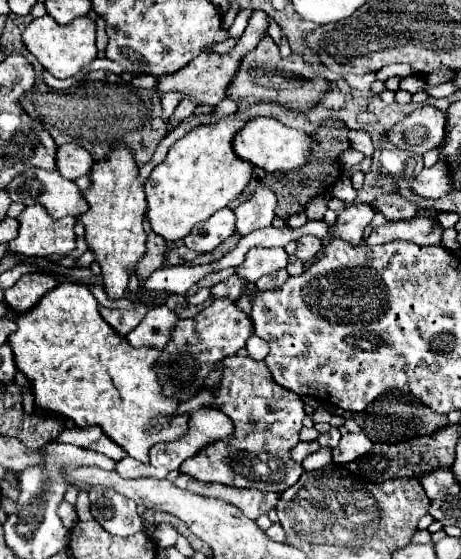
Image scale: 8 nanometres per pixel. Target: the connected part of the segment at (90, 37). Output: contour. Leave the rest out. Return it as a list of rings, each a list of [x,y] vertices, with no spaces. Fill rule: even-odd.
[[[52,16],[34,18],[22,34],[26,48],[38,58],[38,62],[54,76],[54,78],[70,78],[76,76],[84,66],[96,60],[96,24],[90,18],[76,18],[74,22],[60,26]]]

